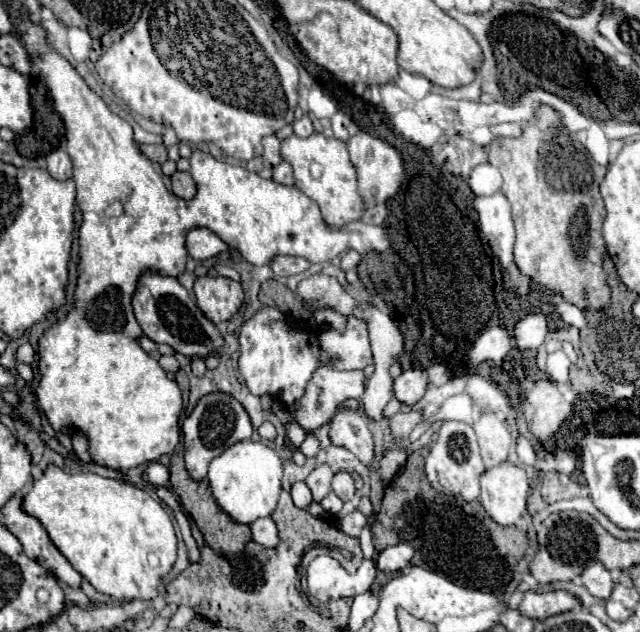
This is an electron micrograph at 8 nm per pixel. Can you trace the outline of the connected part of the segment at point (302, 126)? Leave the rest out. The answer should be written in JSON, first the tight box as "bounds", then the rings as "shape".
{"bounds":[292,115,314,137],"shape":[[[304,115],[304,117],[298,119],[298,121],[294,121],[292,127],[294,127],[294,133],[296,133],[298,137],[310,137],[310,135],[314,133],[314,129],[312,129],[312,121],[310,121],[308,115]]]}

